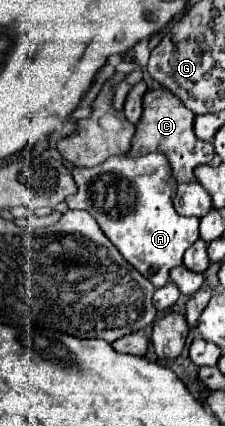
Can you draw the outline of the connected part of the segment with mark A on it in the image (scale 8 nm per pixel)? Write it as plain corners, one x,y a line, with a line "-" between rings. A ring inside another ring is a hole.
159,153
143,157
109,157
97,167
75,167
73,179
79,191
67,197
69,209
85,209
99,223
119,253
155,287
163,287
169,271
183,265
183,253
199,239
199,219
181,217
173,207
177,181

